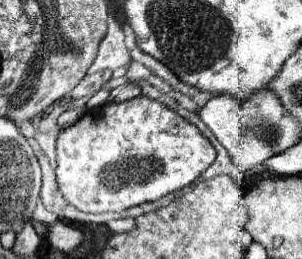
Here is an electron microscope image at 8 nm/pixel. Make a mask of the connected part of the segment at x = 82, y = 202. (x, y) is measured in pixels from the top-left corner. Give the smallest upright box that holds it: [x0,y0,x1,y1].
[57,94,215,212]

